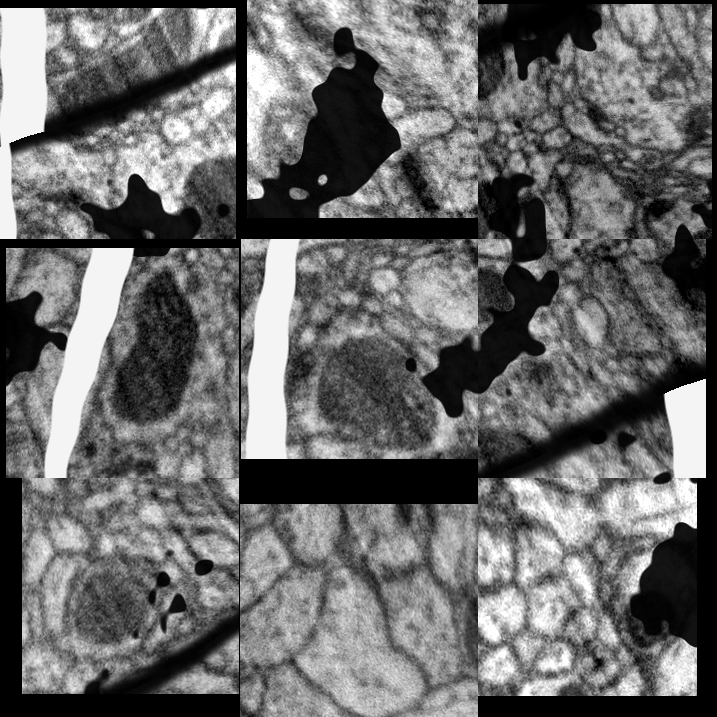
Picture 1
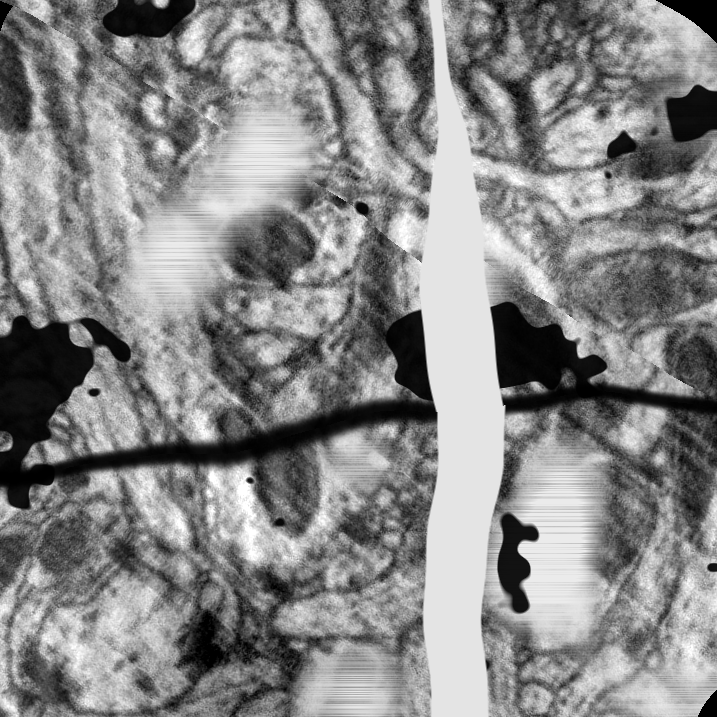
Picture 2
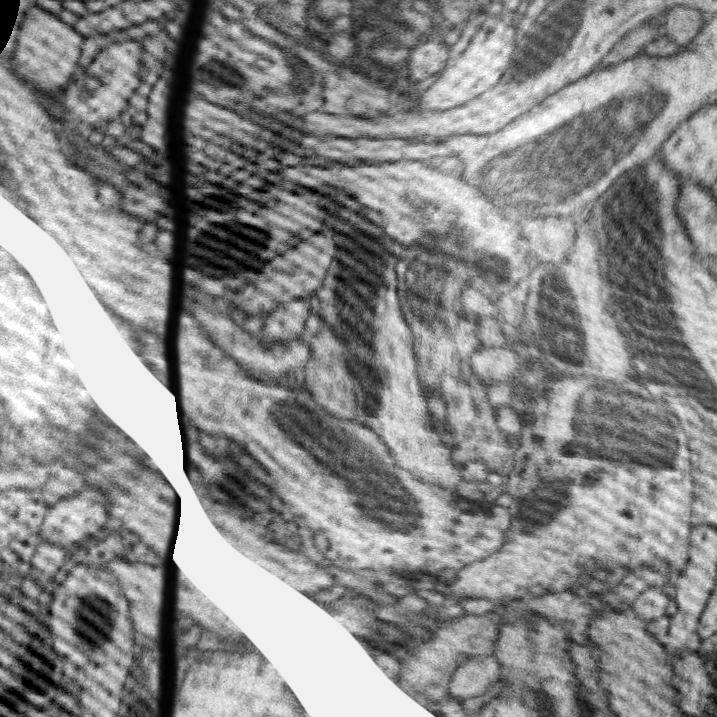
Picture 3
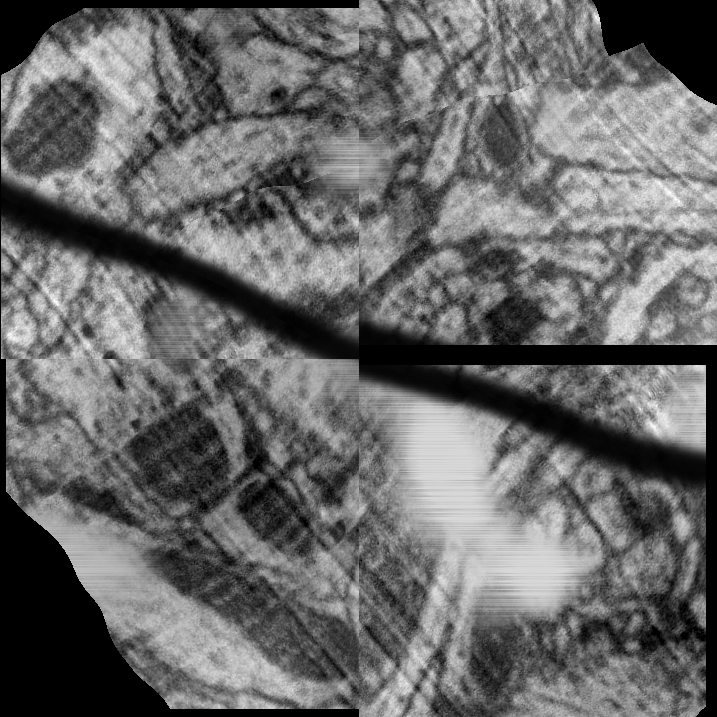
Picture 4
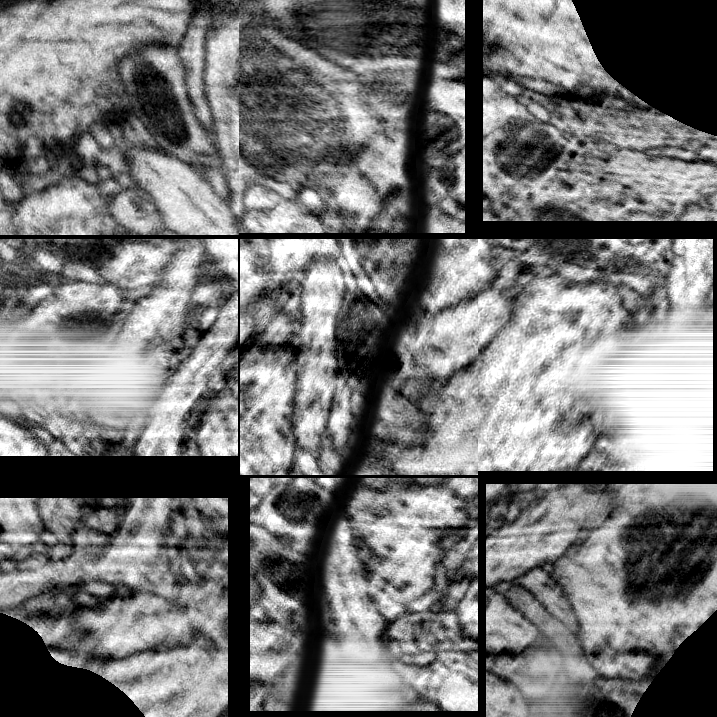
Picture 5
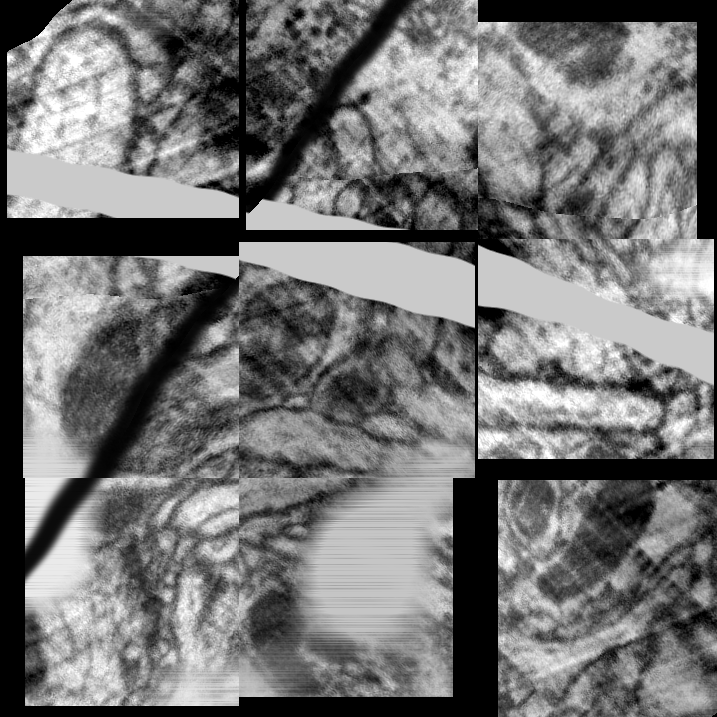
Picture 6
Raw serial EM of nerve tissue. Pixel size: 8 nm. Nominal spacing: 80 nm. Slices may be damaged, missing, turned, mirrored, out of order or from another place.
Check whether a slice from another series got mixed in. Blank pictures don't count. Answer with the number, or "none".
1

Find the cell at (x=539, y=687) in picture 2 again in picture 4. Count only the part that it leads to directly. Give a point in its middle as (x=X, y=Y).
(x=21, y=329)

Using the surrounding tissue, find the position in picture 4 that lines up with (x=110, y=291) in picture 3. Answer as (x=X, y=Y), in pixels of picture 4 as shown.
(x=589, y=180)

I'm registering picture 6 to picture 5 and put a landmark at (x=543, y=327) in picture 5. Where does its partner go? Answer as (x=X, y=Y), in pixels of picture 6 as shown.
(x=371, y=95)

